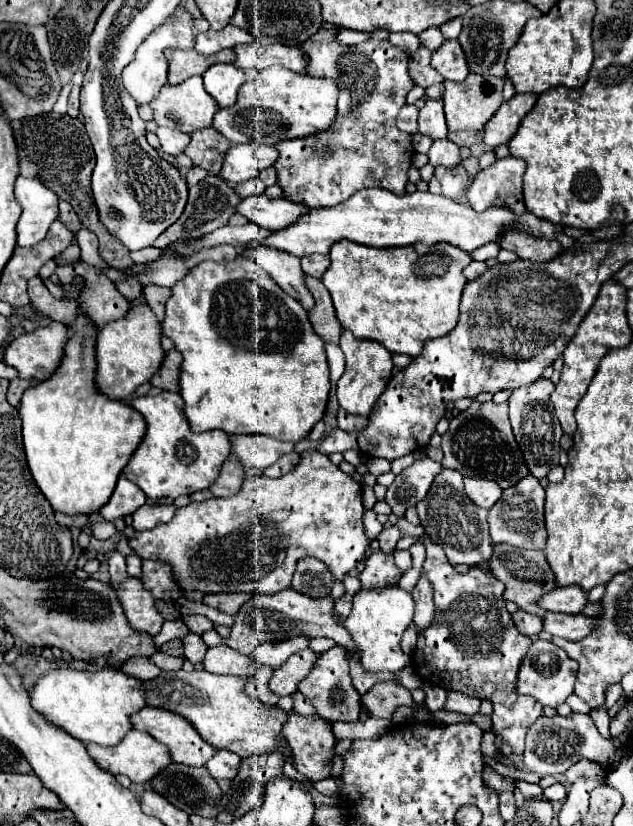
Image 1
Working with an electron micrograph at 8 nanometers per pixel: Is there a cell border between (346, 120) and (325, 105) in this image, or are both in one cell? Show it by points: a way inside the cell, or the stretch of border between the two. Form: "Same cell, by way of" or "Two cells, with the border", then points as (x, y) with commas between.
Two cells, with the border (284, 141), (314, 137), (328, 131), (337, 116), (337, 101), (339, 100), (340, 91), (336, 82), (329, 78), (313, 77), (306, 72)

